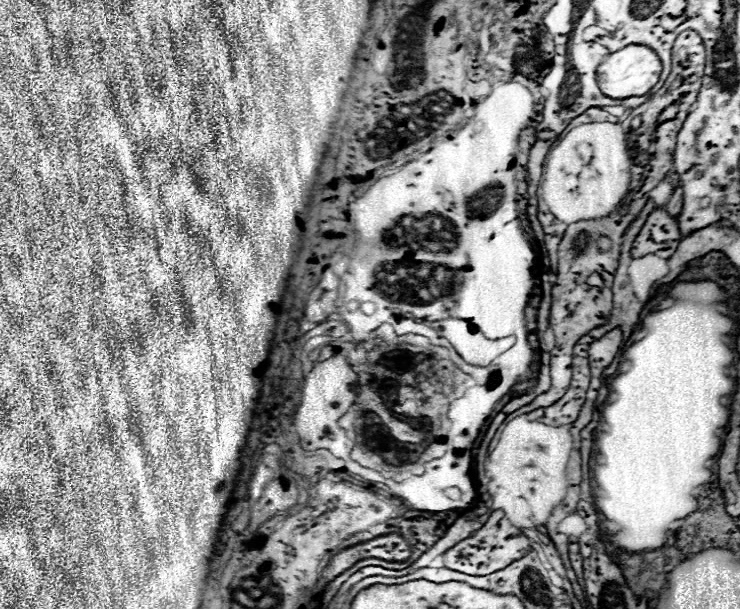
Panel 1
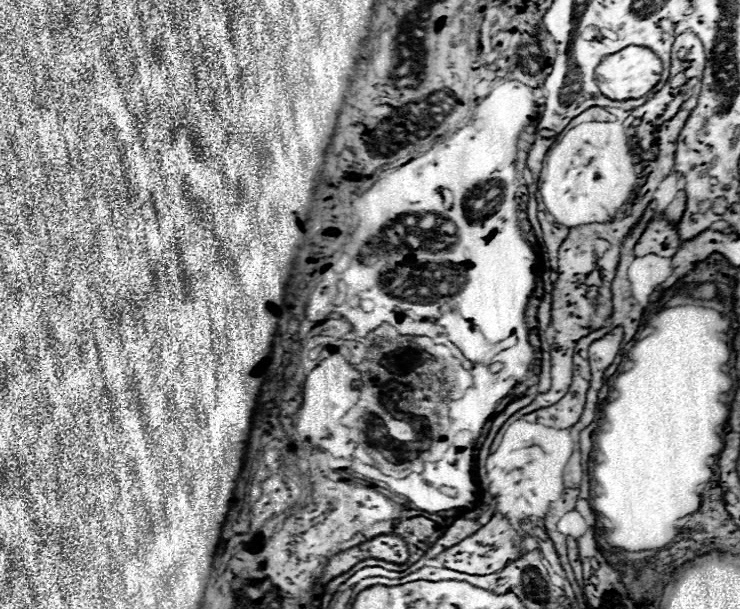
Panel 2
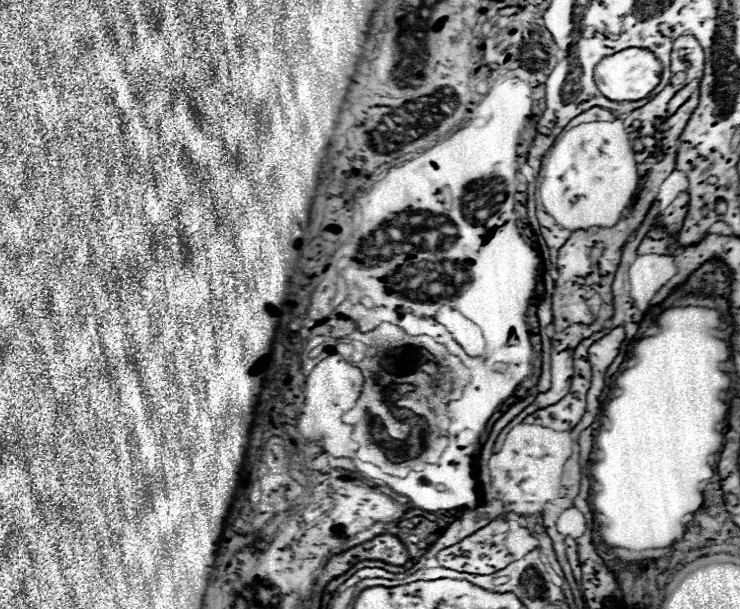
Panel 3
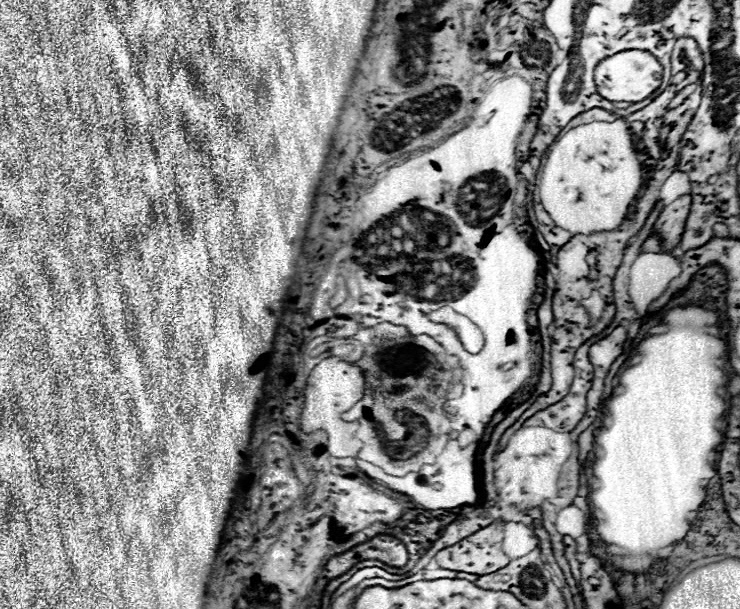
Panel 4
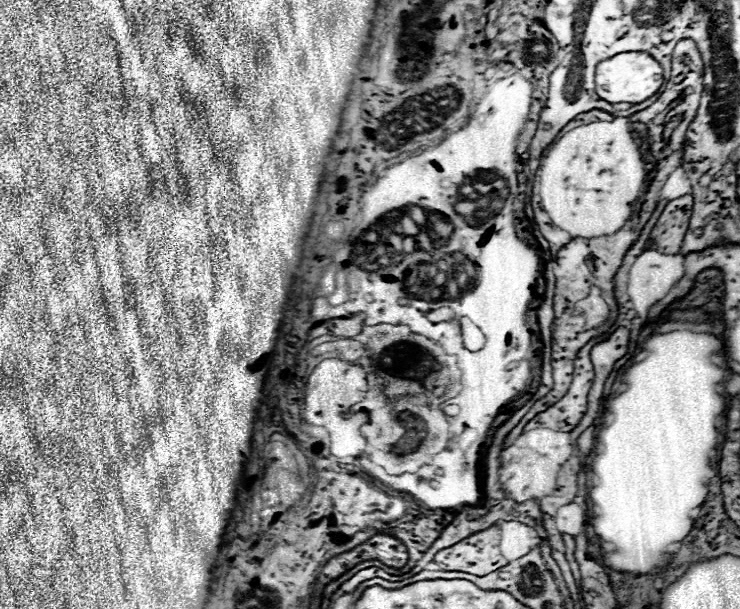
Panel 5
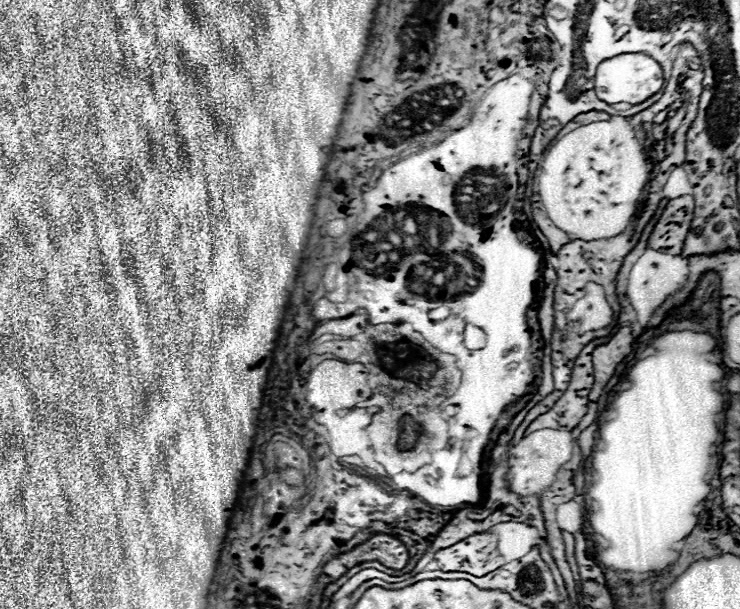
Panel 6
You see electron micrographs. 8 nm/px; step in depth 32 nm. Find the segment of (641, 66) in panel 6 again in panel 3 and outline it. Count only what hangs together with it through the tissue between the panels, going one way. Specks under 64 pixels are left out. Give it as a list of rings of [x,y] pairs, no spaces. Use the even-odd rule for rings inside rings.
[[[628,48],[628,50],[620,50],[612,56],[606,56],[596,66],[594,80],[596,80],[602,96],[606,96],[608,100],[628,102],[628,100],[640,100],[640,98],[648,96],[660,84],[660,74],[662,74],[662,64],[650,50]]]

